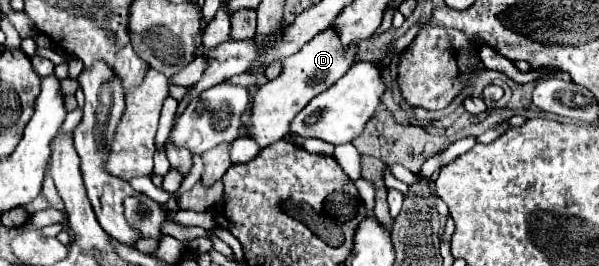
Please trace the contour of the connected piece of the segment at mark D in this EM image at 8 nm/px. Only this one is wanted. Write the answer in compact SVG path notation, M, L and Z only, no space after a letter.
M325 29L313 41L305 43L299 53L283 61L283 71L279 77L267 81L253 93L251 119L247 125L247 137L251 137L261 149L283 139L289 131L289 121L295 117L295 105L307 105L315 95L335 85L335 81L353 65L357 45L343 49L335 29Z

